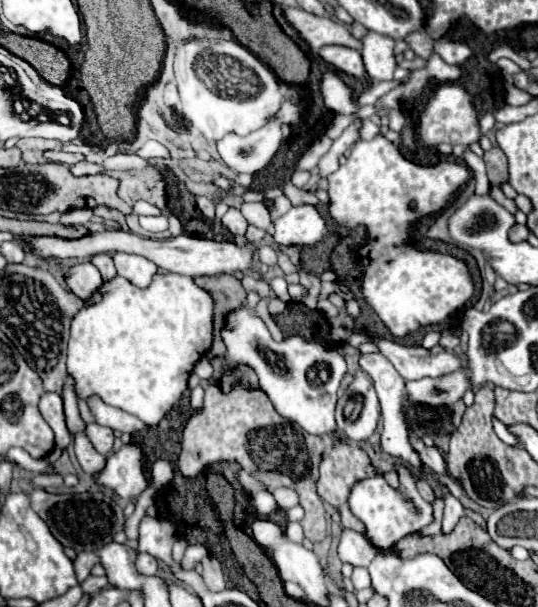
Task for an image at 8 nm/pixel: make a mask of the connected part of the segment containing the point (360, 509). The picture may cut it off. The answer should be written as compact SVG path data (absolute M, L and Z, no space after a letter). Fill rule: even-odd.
M407 467L397 469L397 473L399 473L399 485L401 485L399 489L393 489L381 475L377 475L377 477L365 479L359 485L355 485L349 495L349 505L351 505L353 515L365 523L367 539L379 549L391 549L399 539L421 531L425 525L433 521L431 503L421 499L415 487L417 477L411 475Z

